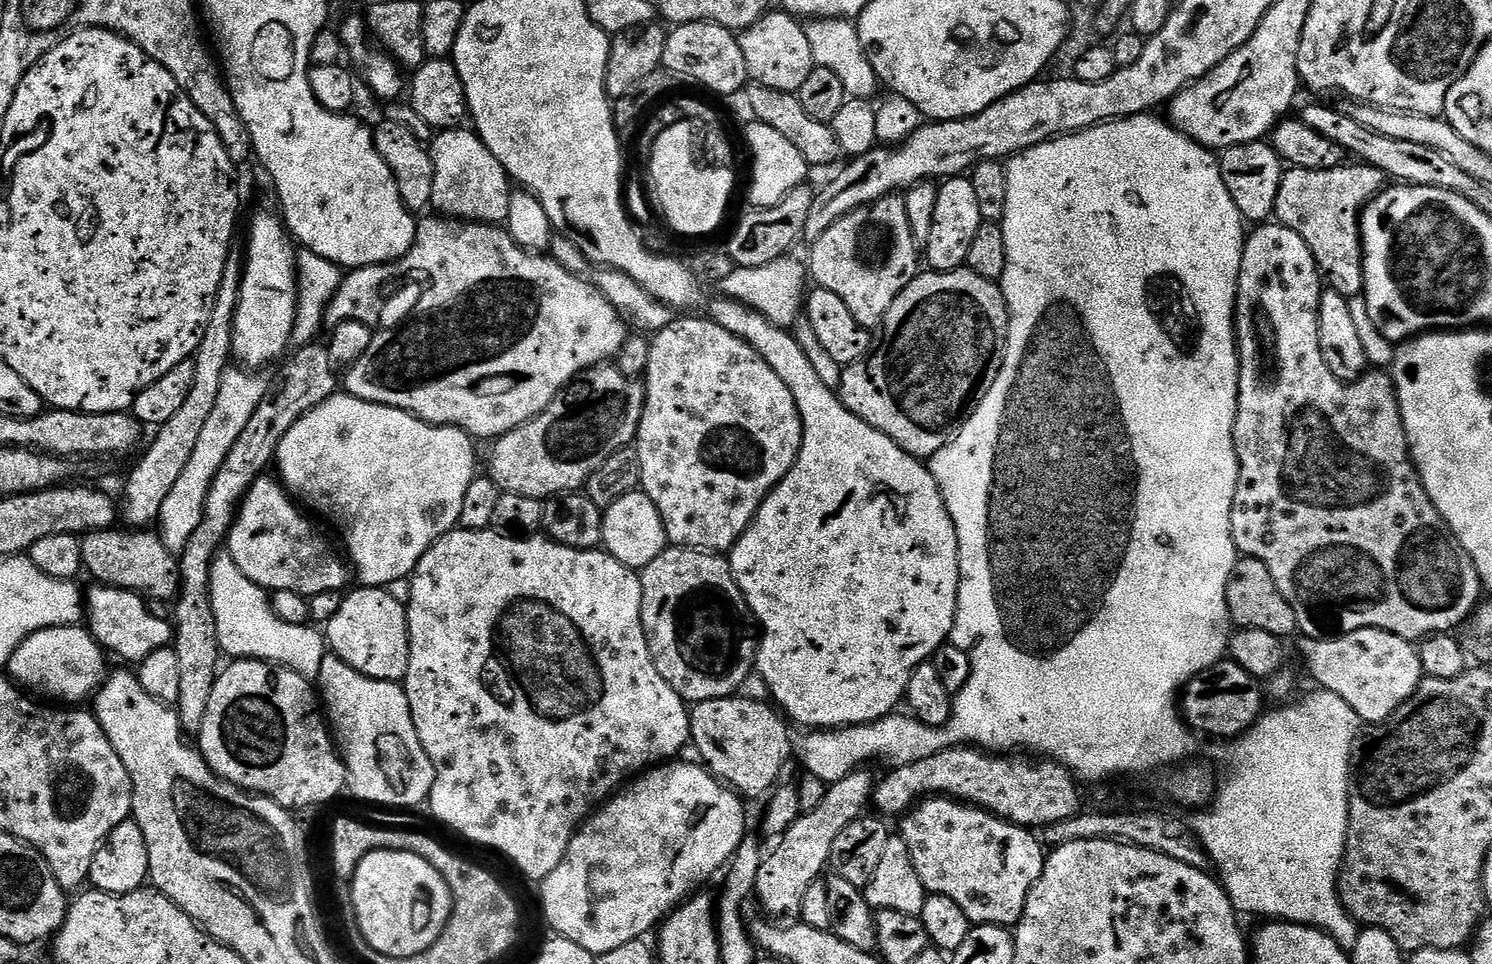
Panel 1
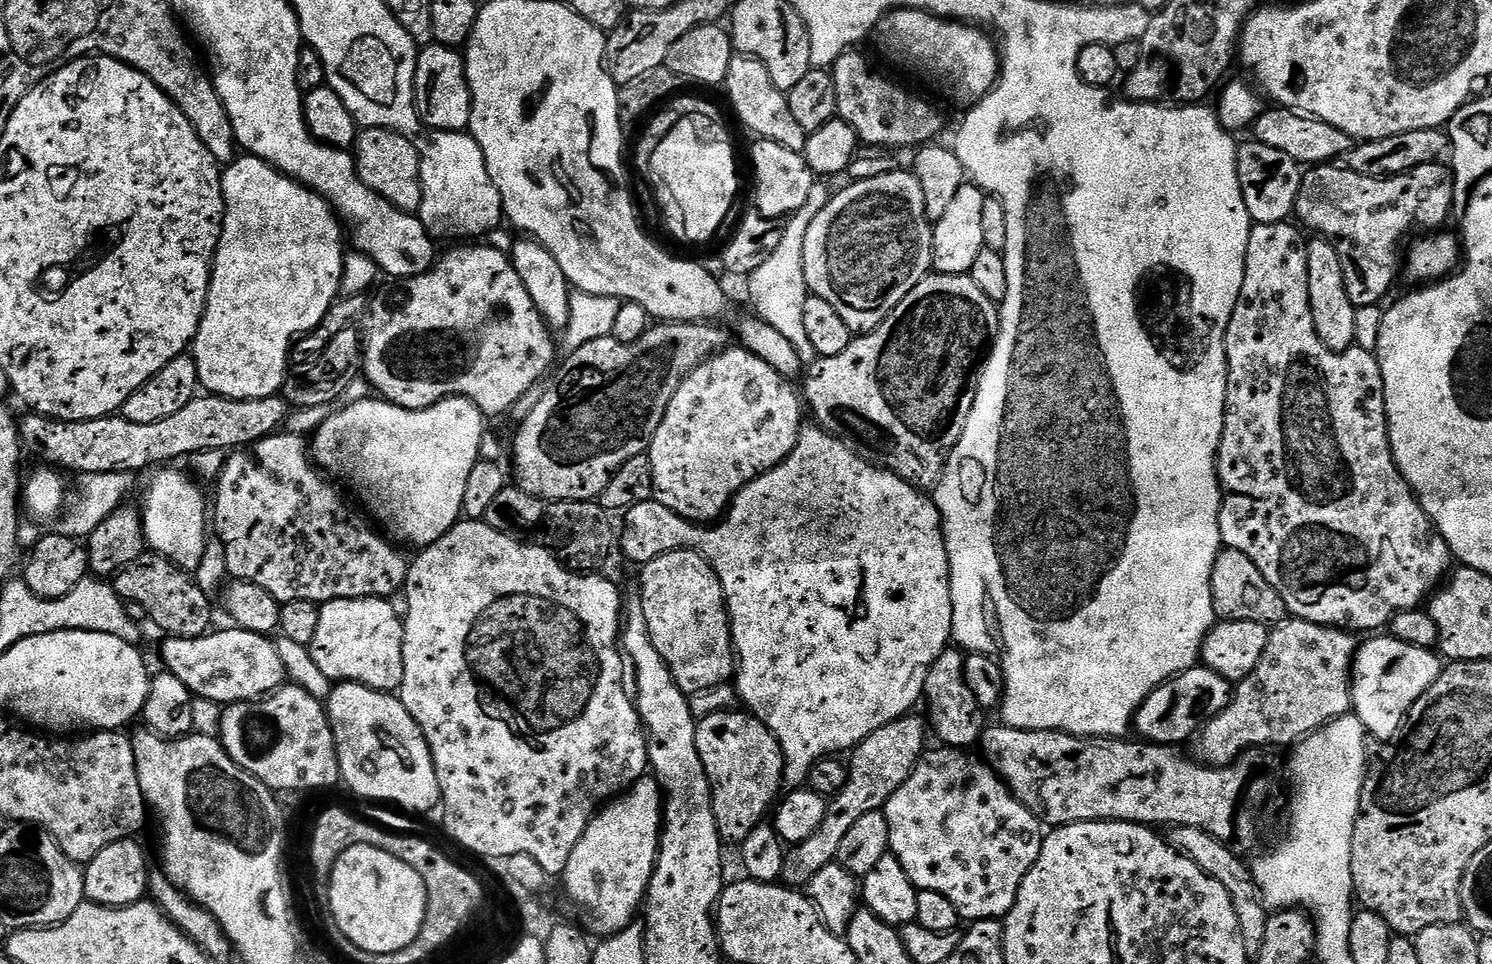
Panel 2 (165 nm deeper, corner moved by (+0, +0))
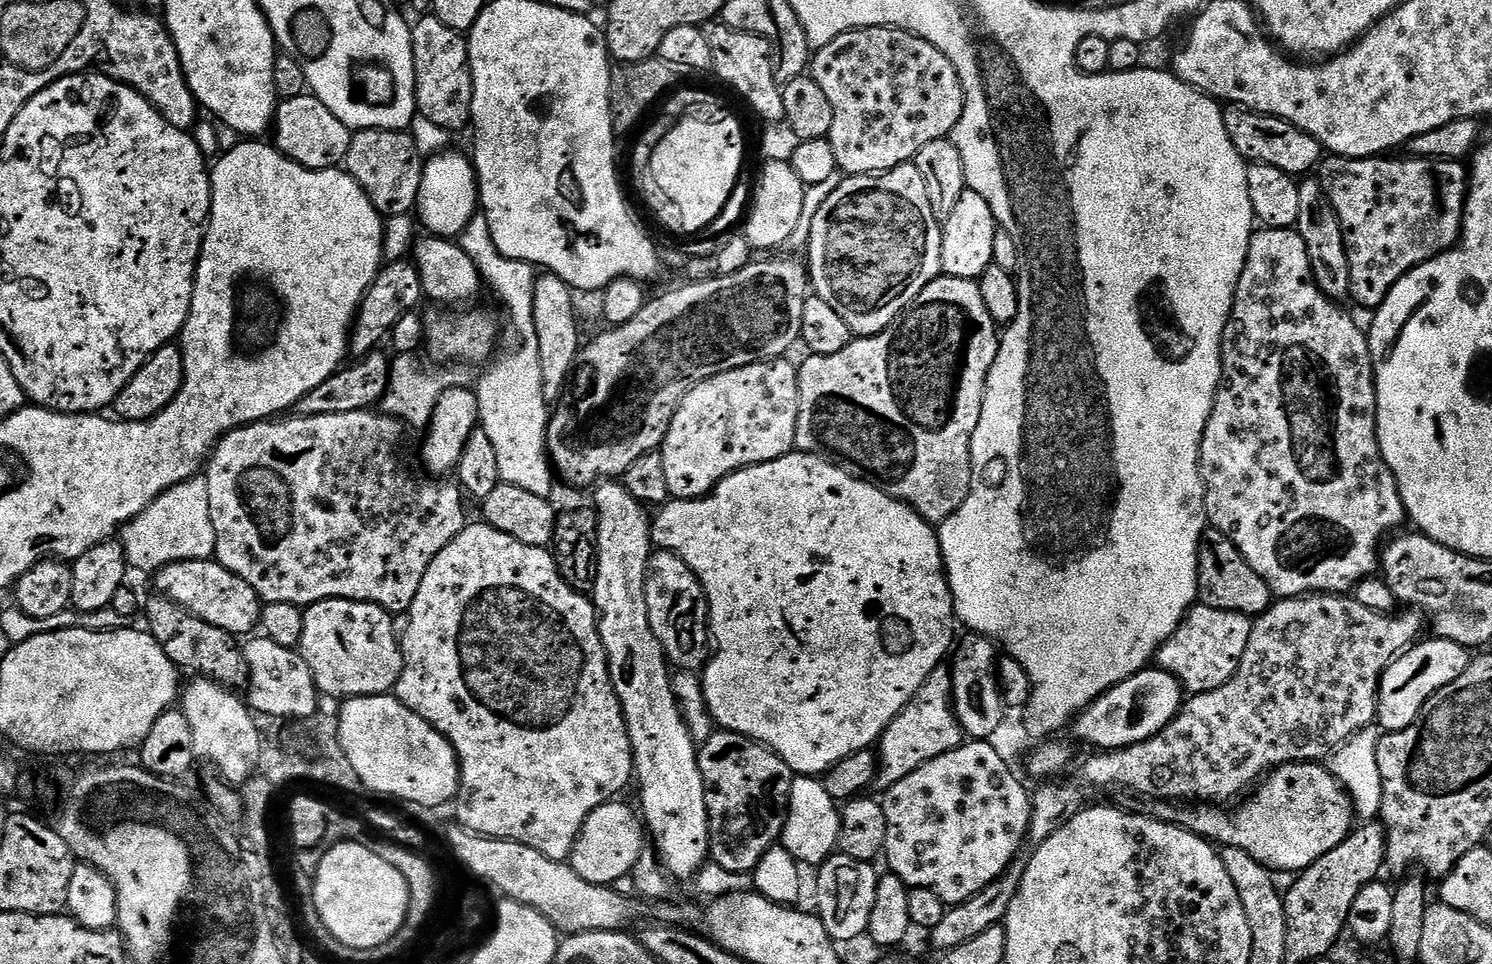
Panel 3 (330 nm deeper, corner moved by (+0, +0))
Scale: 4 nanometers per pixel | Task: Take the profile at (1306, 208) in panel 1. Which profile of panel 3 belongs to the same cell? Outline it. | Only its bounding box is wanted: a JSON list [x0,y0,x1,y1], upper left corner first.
[1318,155,1470,309]

